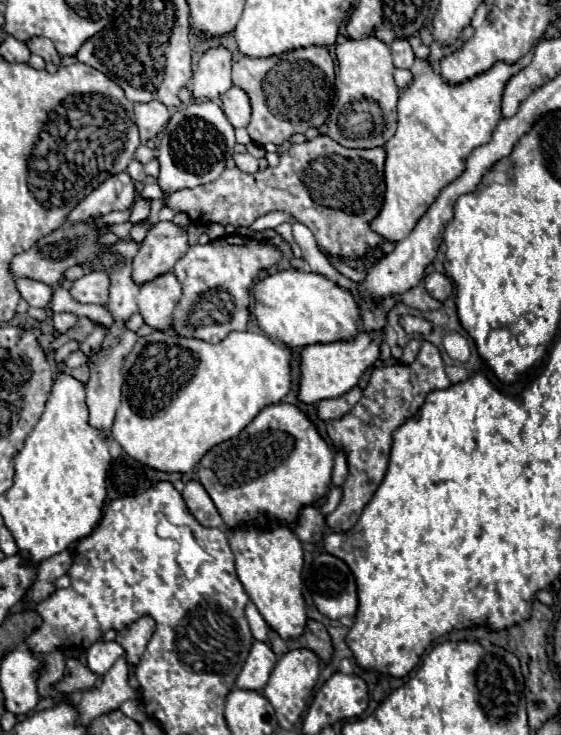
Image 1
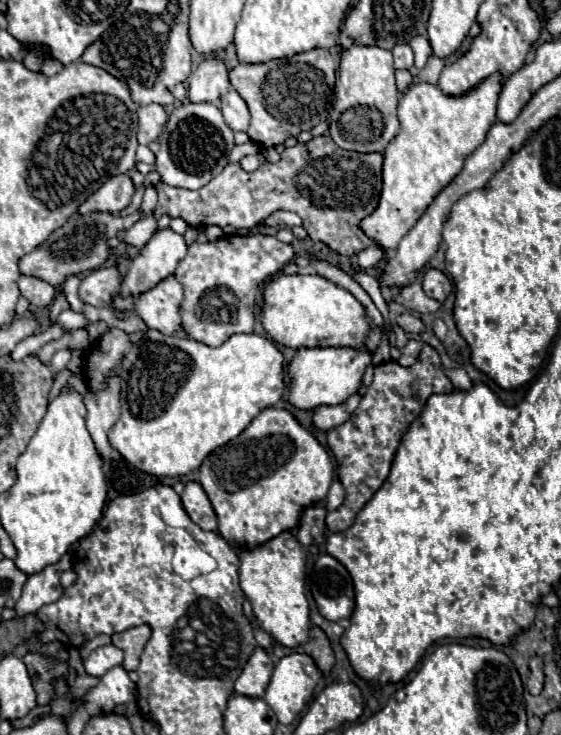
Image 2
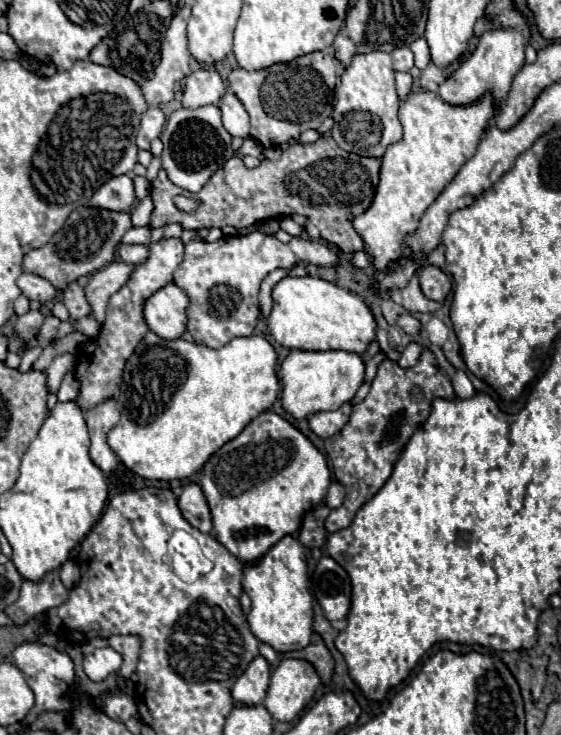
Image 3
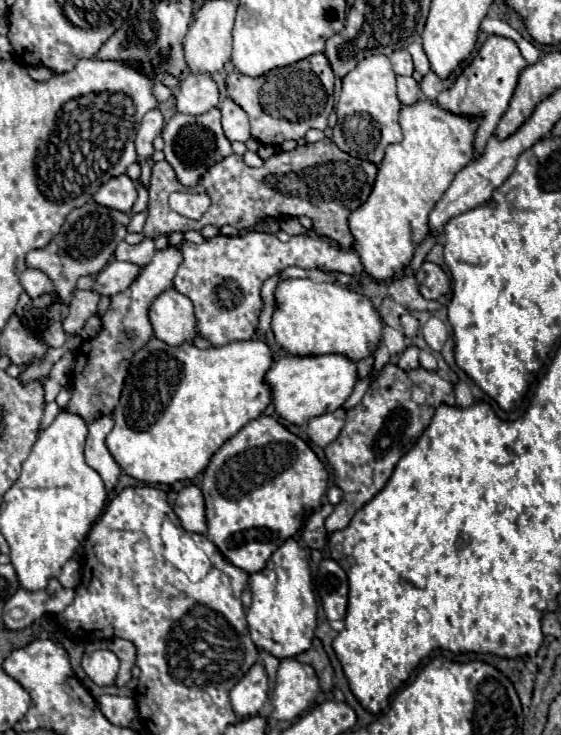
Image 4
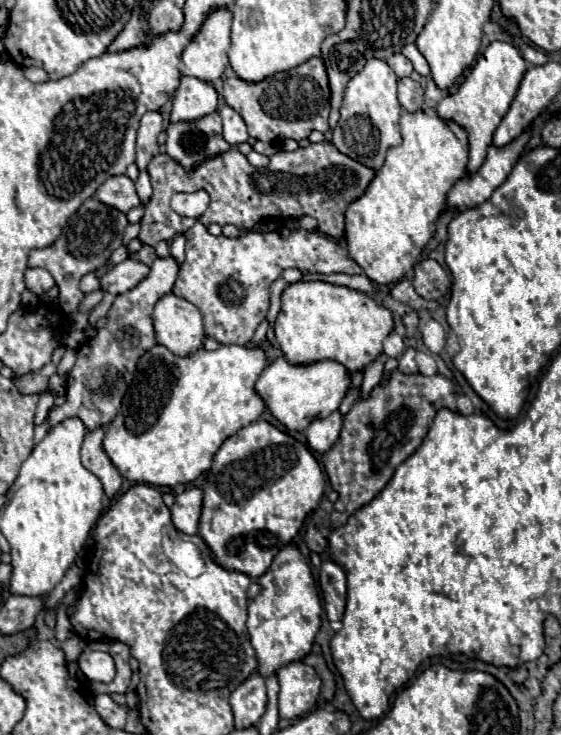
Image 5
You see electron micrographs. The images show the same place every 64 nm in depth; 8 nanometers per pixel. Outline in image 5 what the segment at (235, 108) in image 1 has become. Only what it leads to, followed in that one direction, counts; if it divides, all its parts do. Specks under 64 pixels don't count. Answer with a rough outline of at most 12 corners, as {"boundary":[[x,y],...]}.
{"boundary":[[220,106],[224,140],[238,146],[248,140],[246,124],[230,106]]}

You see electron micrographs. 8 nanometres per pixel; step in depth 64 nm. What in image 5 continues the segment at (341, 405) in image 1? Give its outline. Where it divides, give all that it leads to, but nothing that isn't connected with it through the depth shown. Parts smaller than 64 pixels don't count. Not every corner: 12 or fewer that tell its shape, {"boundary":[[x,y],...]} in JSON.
{"boundary":[[332,412],[306,428],[310,448],[328,452],[338,440],[342,416]]}

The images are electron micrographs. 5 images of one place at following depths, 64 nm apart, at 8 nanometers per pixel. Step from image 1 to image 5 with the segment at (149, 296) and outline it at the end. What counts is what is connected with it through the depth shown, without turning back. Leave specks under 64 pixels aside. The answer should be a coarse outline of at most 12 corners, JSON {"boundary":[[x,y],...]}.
{"boundary":[[168,294],[154,306],[156,342],[176,356],[204,348],[200,310]]}

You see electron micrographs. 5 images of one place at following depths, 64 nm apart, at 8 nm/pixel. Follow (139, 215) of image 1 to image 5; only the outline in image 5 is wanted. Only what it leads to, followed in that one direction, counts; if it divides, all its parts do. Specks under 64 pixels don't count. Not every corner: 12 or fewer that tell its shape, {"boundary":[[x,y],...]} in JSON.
{"boundary":[[88,198],[54,244],[30,252],[66,314],[84,298],[80,278],[122,246],[124,212]]}

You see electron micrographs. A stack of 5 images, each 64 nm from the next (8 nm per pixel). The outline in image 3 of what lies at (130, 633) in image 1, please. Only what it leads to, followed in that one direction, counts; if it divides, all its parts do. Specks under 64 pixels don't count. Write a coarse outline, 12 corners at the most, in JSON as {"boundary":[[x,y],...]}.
{"boundary":[[110,636],[108,646],[122,656],[124,680],[136,670],[140,640],[136,636]]}

